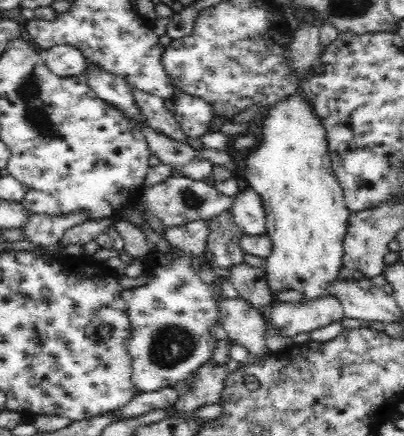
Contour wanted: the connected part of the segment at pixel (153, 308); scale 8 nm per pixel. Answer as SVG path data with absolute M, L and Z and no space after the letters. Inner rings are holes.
M173 247L172 253L167 253L170 260L168 267L154 266L147 261L145 273L148 274L146 285L138 288L123 289L122 298L126 304L131 325L130 339L128 339L128 352L132 357L132 383L141 392L158 391L166 387L175 387L179 382L188 379L196 369L206 364L213 356L217 339L212 336L213 325L218 321L218 302L223 299L221 288L216 282L204 283L198 273L192 268L192 262L198 261L200 265L214 266L212 253L206 251L204 261L185 253L178 247Z

